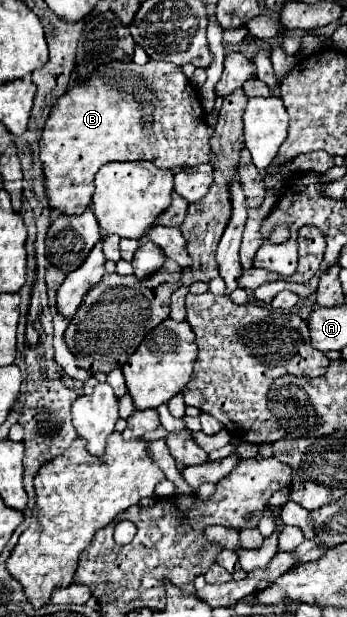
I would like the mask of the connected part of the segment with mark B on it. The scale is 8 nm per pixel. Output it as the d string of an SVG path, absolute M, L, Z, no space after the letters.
M150 58L144 66L122 60L96 66L88 78L76 82L58 98L46 120L40 138L40 160L46 174L46 192L50 206L62 214L82 214L94 194L94 174L106 162L114 160L150 160L158 168L174 170L184 164L198 166L208 162L212 128L204 124L204 108L198 108L198 96L180 66Z

